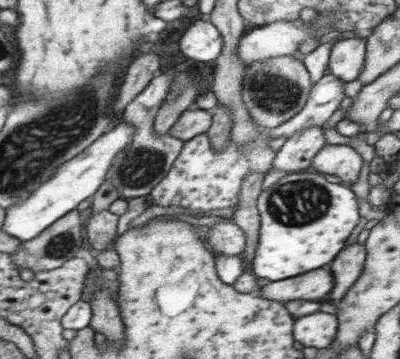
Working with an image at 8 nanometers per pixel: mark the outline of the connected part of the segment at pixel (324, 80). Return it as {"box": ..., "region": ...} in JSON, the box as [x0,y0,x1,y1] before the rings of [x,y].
{"box":[266,75,344,141],"region":[[[334,75],[321,76],[310,89],[309,99],[302,110],[282,125],[266,130],[269,139],[281,136],[291,141],[293,133],[300,129],[321,128],[332,113],[339,109],[339,103],[344,97],[343,84],[344,82]]]}

